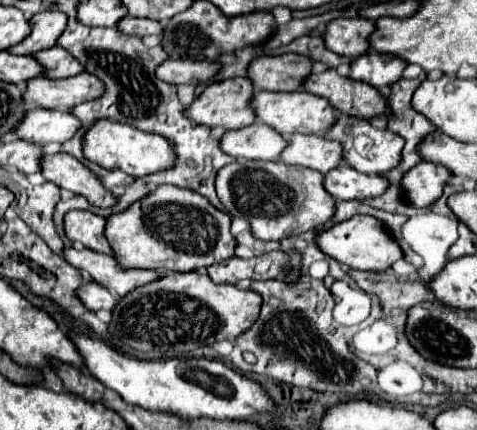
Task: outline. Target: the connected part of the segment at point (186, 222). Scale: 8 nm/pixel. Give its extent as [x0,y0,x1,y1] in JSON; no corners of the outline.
[105,185,235,271]

